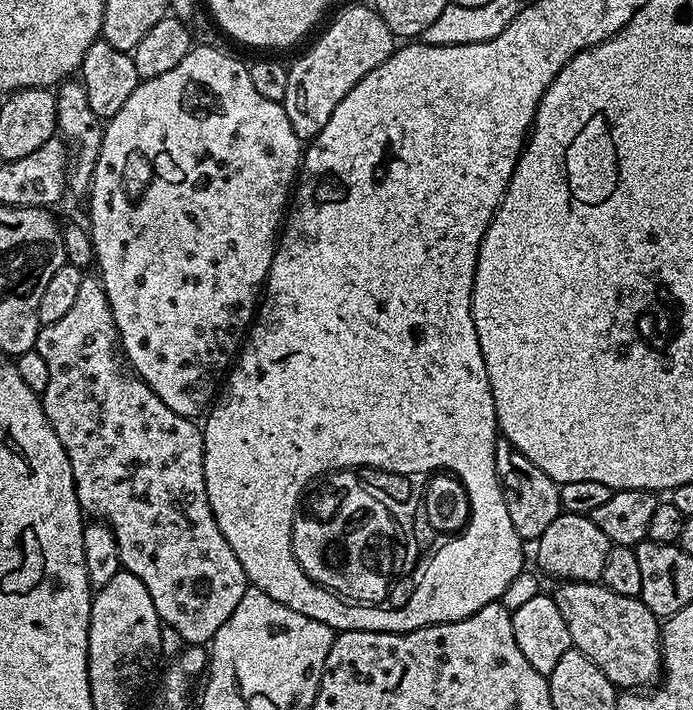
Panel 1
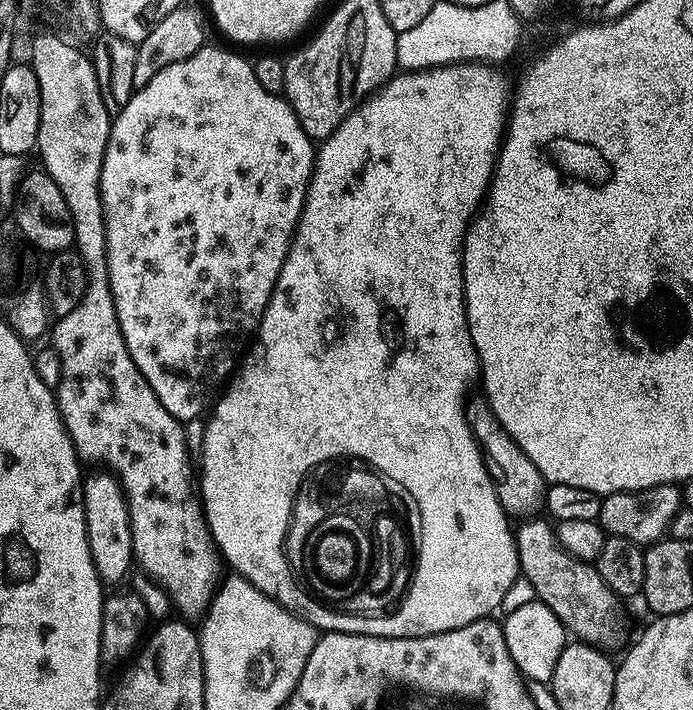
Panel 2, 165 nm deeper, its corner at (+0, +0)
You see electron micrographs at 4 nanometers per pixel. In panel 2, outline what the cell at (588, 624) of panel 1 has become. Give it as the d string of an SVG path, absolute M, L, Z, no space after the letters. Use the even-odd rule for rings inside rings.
M528 518L523 521L521 528L515 529L516 553L518 554L518 562L520 563L520 575L527 578L530 586L534 586L536 591L536 599L541 604L550 606L550 610L554 610L554 614L564 623L565 629L569 633L572 632L577 641L585 644L594 644L604 650L613 650L624 640L624 612L620 609L622 604L621 597L605 586L602 578L595 570L591 563L583 560L575 560L572 555L563 548L556 540L556 534L553 525L544 518Z

